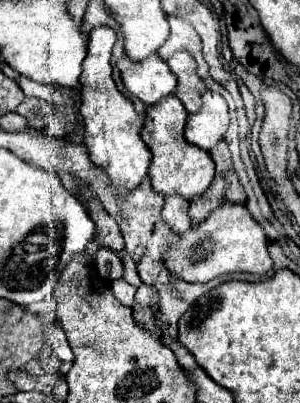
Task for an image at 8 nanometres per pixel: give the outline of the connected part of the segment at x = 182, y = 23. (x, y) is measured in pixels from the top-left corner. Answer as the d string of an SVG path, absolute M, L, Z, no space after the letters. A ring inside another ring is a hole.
M168 16L168 22L170 22L170 38L164 42L164 46L158 50L158 54L168 60L174 52L178 50L186 50L194 56L194 60L198 62L198 76L202 80L210 78L210 72L208 72L208 64L204 62L202 58L202 42L200 42L200 36L194 32L194 28L184 20L184 18L178 18L178 16Z

